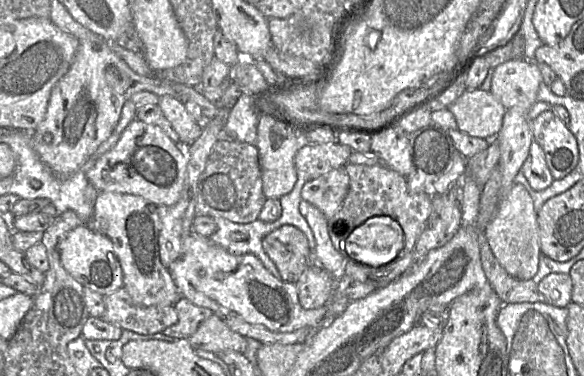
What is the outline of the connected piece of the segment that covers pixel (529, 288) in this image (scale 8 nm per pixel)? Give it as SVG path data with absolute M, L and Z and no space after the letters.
M485 233L479 234L479 248L481 265L486 279L502 302L507 304L523 302L546 303L545 297L532 279L519 280L511 277L500 265L492 253Z

